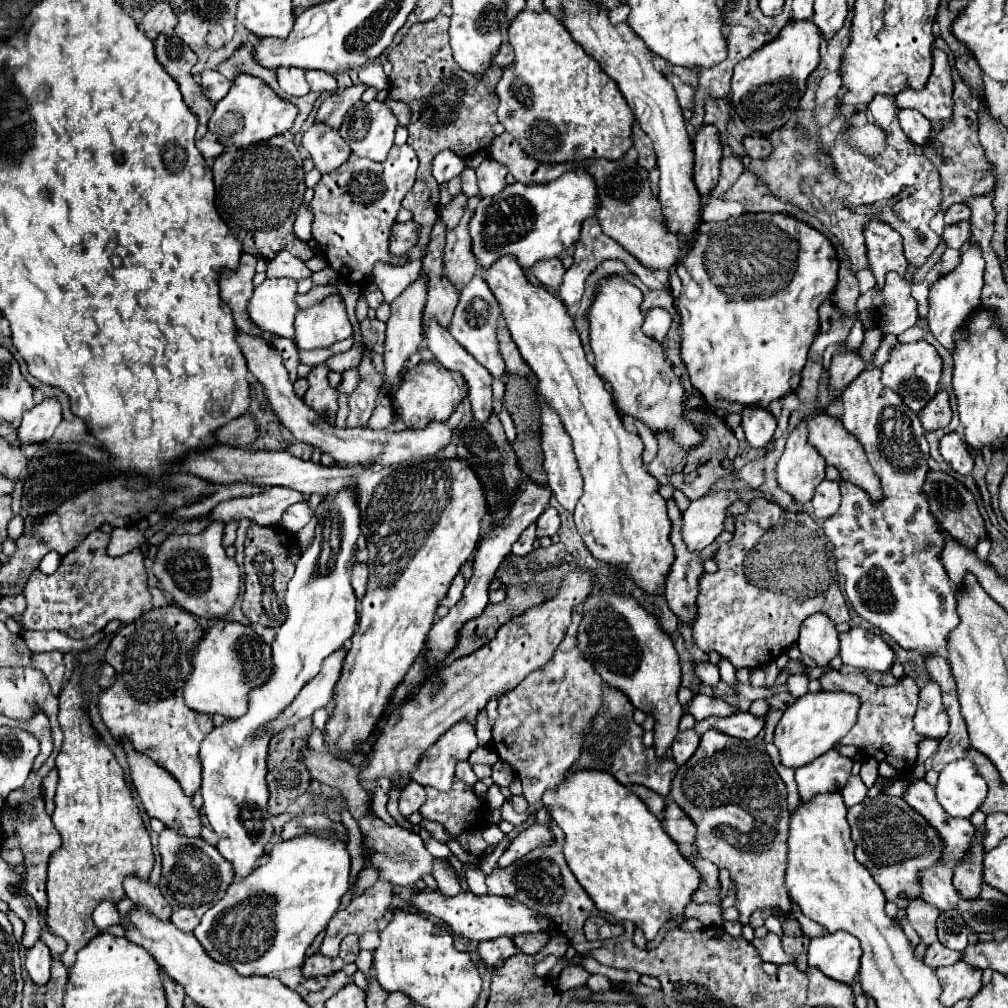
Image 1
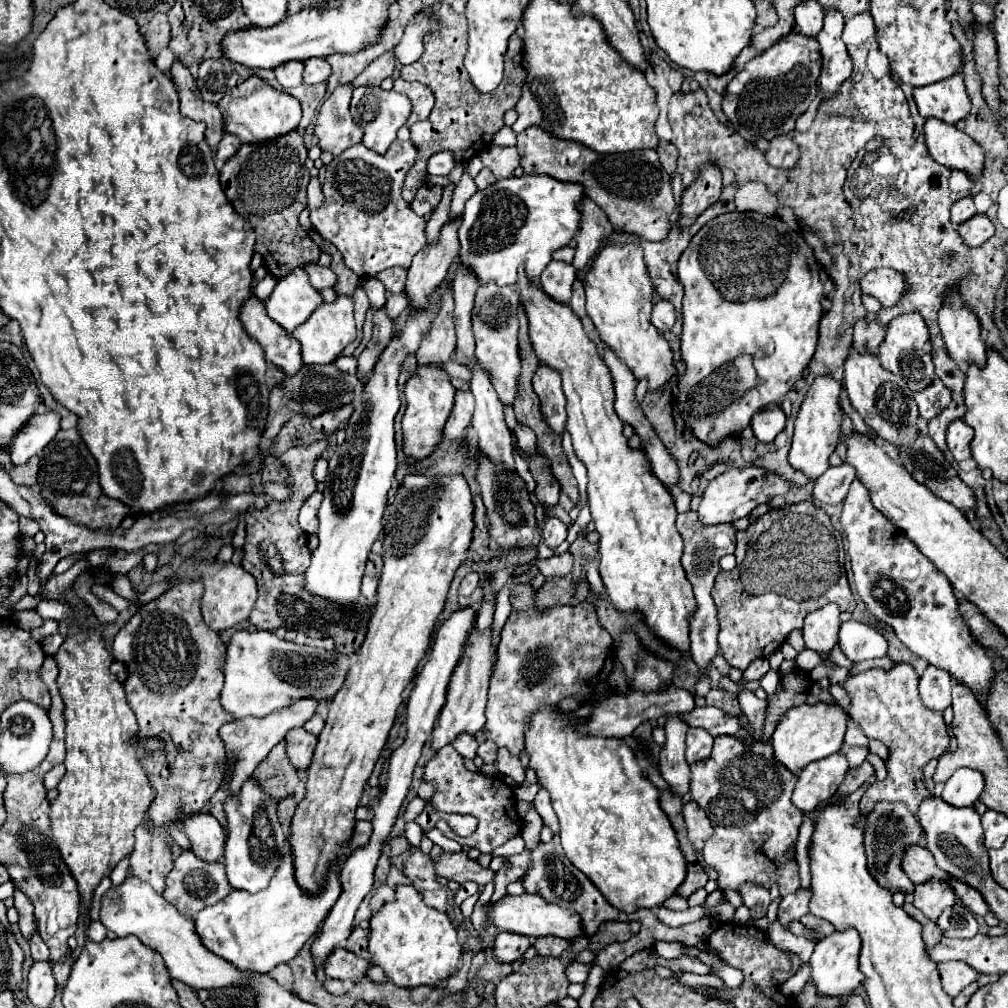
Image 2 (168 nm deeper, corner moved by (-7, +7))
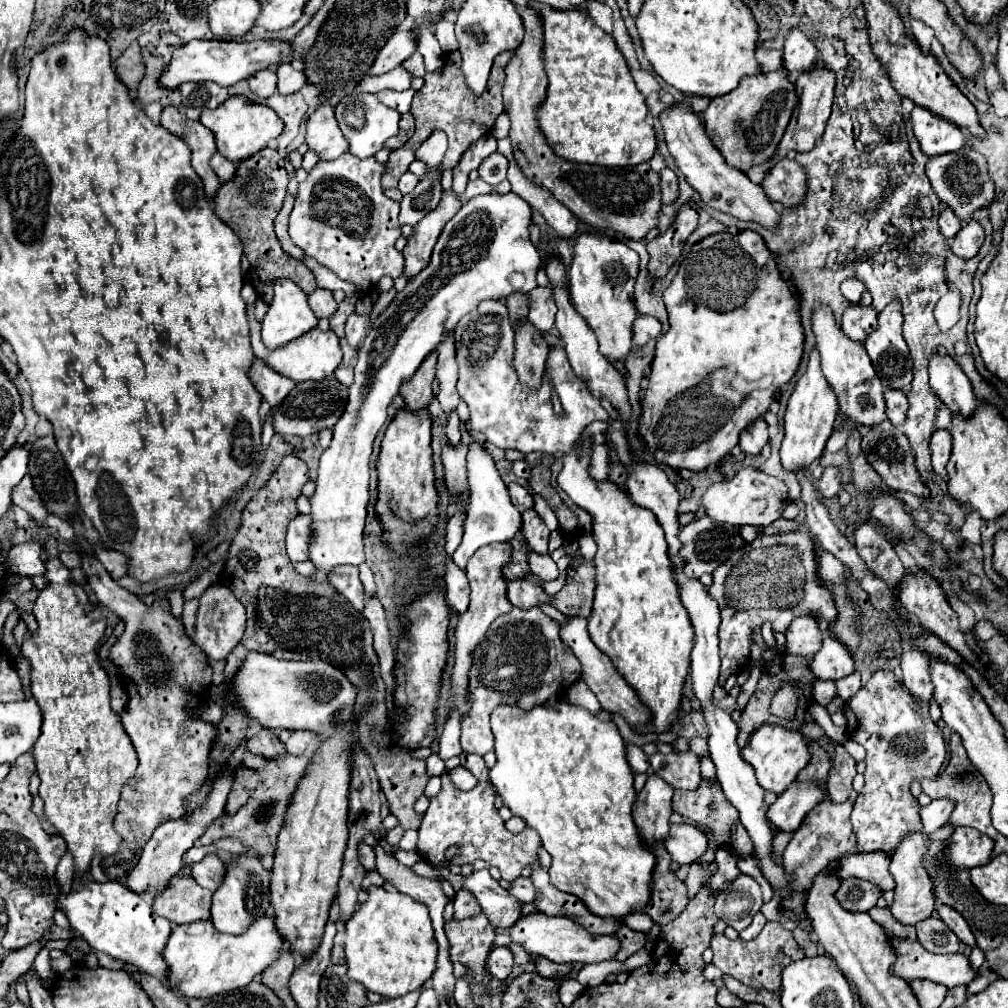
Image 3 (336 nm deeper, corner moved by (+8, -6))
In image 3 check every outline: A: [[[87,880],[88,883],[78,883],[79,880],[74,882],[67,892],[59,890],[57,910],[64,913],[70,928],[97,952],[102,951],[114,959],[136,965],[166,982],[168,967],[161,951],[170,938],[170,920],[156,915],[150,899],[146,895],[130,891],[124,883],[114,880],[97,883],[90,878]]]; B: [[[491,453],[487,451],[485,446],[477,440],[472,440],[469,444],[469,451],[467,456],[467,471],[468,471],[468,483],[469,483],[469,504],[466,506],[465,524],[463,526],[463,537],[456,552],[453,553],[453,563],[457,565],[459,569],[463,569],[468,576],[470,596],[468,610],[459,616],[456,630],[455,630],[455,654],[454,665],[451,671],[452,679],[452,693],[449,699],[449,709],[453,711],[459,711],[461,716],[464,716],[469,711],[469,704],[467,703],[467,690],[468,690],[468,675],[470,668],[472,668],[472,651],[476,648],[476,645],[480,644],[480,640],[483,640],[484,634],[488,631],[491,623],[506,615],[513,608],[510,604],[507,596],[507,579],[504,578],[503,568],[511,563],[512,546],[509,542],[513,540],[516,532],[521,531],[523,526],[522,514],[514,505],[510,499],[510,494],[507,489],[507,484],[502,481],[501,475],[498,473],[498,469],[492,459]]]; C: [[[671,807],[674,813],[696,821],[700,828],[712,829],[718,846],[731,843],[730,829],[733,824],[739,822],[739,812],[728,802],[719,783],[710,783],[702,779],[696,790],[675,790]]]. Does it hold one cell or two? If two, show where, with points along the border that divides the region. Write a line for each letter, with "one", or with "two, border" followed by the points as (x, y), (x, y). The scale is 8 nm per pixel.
A: one
B: two, border (508, 542), (495, 541), (483, 544), (468, 559), (465, 570)
C: one

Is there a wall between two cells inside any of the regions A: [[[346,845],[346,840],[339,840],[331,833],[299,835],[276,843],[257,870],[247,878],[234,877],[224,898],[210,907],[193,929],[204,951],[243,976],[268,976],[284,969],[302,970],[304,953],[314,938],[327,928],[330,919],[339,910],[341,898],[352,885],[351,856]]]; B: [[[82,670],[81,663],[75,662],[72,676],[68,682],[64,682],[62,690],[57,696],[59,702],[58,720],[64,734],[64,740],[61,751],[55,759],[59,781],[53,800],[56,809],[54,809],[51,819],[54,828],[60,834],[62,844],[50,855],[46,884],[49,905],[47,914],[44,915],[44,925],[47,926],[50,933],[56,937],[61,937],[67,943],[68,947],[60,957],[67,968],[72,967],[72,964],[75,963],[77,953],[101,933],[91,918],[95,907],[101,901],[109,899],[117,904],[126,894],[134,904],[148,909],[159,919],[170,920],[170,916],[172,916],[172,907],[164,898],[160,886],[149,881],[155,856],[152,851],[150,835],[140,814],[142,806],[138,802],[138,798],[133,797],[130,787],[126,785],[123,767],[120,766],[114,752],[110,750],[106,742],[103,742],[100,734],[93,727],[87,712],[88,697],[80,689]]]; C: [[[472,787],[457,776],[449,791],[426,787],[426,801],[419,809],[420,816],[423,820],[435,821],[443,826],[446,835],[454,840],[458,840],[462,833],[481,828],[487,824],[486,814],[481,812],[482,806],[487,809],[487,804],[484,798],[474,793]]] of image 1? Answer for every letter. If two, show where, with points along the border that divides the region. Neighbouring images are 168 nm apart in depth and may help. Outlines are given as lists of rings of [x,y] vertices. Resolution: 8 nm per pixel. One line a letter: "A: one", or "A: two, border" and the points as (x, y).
A: one
B: two, border (148, 880), (141, 878), (137, 874), (129, 874), (122, 882), (125, 893)
C: one

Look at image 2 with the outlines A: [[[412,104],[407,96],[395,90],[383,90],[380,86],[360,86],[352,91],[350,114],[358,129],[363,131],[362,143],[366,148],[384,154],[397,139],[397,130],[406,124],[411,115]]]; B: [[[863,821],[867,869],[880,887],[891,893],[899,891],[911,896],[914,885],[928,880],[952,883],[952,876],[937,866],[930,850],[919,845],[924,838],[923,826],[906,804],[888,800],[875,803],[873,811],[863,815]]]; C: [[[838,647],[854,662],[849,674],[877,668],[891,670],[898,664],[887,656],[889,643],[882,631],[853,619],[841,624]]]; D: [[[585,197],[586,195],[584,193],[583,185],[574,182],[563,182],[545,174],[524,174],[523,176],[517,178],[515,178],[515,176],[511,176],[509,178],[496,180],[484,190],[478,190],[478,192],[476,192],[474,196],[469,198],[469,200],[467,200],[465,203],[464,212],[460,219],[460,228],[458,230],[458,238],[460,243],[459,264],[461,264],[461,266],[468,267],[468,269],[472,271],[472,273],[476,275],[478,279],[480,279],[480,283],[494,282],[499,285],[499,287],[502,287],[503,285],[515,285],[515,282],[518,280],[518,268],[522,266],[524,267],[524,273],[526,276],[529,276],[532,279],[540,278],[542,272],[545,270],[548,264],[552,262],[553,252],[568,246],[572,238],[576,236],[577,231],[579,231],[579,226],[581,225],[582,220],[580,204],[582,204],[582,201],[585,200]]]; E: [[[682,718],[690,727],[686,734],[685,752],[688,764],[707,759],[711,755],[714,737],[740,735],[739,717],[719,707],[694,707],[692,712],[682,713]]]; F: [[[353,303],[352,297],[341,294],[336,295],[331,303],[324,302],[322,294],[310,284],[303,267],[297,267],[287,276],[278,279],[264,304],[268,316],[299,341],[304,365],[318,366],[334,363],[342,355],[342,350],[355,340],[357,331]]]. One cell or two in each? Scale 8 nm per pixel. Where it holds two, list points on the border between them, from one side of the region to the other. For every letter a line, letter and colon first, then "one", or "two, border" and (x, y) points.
A: one
B: two, border (918, 845), (911, 844), (904, 851), (901, 862), (902, 869), (914, 884)
C: two, border (886, 656), (865, 659), (854, 663)
D: one
E: two, border (690, 727), (703, 727), (713, 737)
F: two, border (323, 302), (306, 318), (291, 332)

